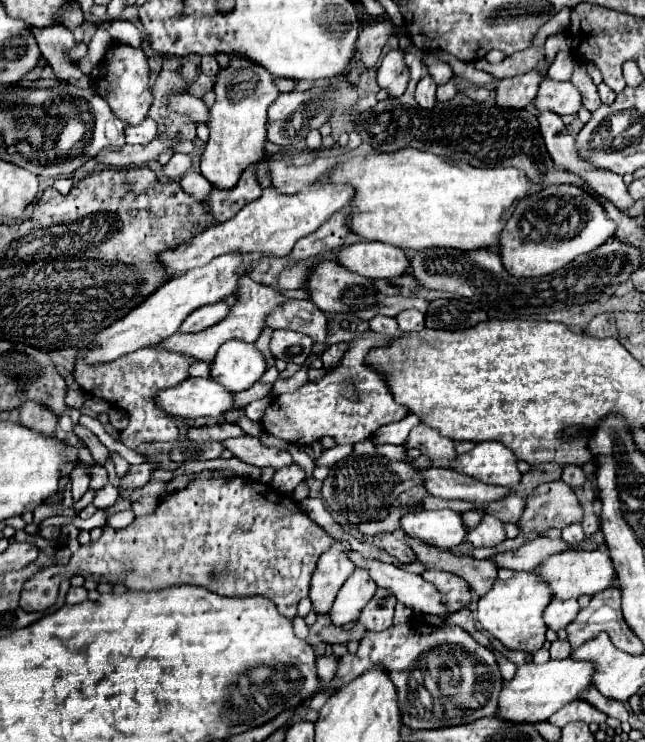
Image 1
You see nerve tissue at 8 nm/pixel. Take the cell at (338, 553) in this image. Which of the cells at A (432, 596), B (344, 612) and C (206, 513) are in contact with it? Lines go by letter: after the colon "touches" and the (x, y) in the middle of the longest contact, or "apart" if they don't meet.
A: touches (348, 556)
B: touches (340, 588)
C: touches (316, 566)

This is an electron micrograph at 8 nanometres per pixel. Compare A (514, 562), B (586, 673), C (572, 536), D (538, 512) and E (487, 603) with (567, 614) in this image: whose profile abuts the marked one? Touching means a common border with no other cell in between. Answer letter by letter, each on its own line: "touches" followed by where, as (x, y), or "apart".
A: apart
B: apart
C: apart
D: apart
E: touches (543, 613)

